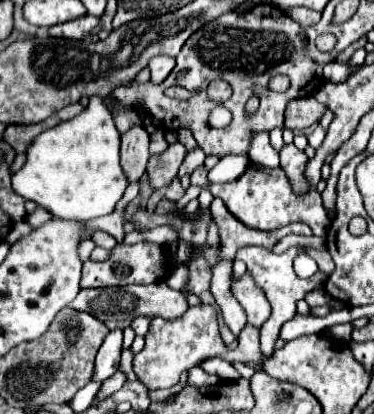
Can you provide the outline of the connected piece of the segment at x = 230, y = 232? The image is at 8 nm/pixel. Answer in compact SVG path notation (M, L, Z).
M220 198L212 200L210 216L216 222L218 234L220 234L218 262L220 260L234 262L236 252L244 246L264 246L264 248L272 250L278 244L278 240L282 240L288 234L302 234L302 236L312 234L312 230L300 222L290 224L290 226L282 226L280 230L274 230L274 234L264 234L260 230L248 230L248 226L240 226L240 222L236 222L236 218L232 218L232 214L224 206L224 202L220 202Z

